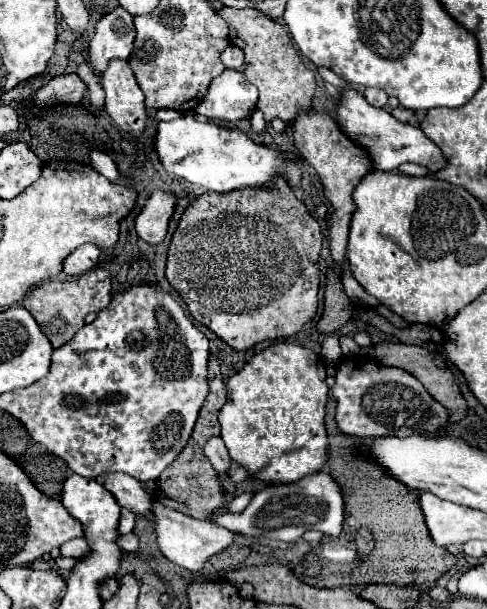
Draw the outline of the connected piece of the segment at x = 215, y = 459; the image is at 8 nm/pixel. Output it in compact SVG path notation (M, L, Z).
M211 438L205 448L203 448L207 460L211 462L211 466L217 470L217 472L223 472L227 474L229 472L229 466L231 466L231 458L229 458L229 452L223 444L221 438Z

